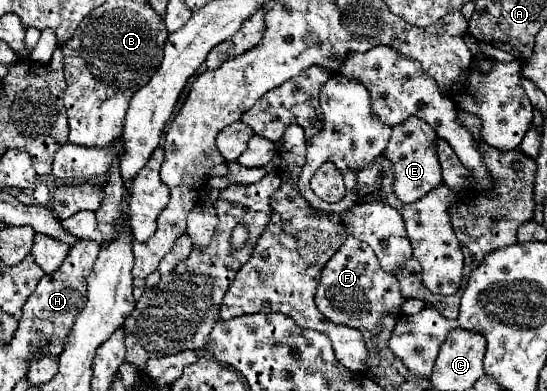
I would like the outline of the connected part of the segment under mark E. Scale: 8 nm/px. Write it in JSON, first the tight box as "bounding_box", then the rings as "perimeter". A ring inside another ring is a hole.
{"bounding_box":[384,116,444,204],"perimeter":[[[416,116],[394,126],[390,144],[386,146],[384,154],[394,162],[394,192],[402,202],[406,204],[416,202],[418,198],[428,194],[432,188],[444,184],[442,166],[438,162],[438,152],[436,152],[436,140],[438,140],[438,134],[424,120]]]}

